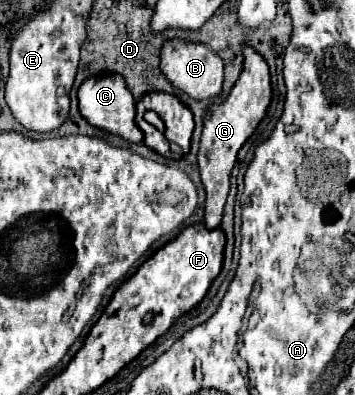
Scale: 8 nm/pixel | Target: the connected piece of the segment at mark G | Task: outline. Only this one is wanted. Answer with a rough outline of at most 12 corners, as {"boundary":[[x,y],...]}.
{"boundary":[[242,44],[244,68],[204,116],[198,170],[204,224],[222,222],[238,150],[272,96],[266,60]]}

